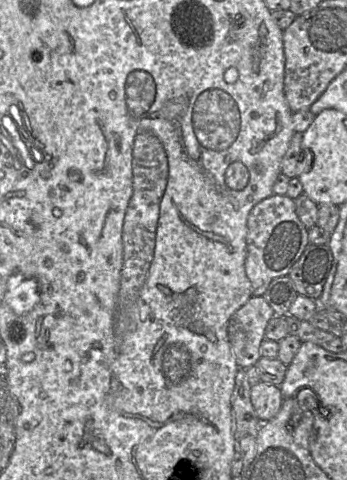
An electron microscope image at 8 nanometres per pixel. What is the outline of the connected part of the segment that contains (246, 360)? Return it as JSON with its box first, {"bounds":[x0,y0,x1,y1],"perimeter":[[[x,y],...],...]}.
{"bounds":[228,296,275,368],"perimeter":[[[252,296],[228,321],[228,338],[240,368],[256,366],[265,330],[275,315],[263,296]]]}

